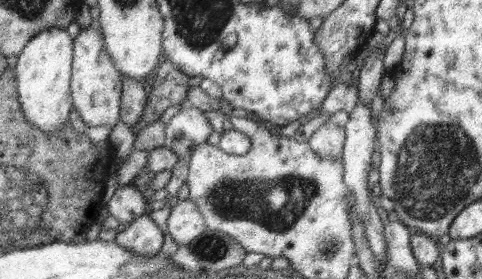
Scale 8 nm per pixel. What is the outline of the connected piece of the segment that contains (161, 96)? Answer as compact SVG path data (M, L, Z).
M171 60L160 61L160 66L155 69L156 76L152 82L152 91L140 120L130 126L132 132L137 134L149 123L156 122L162 113L170 106L181 104L187 106L187 92L190 76L184 74L171 63Z

